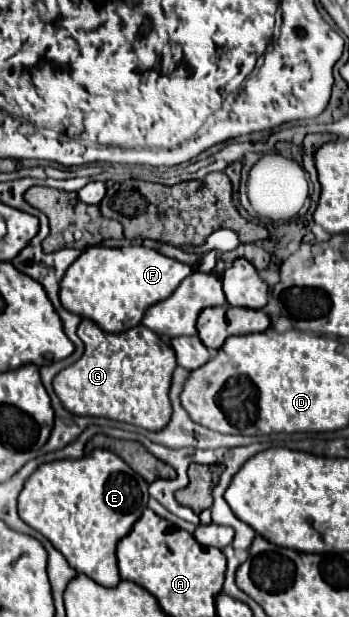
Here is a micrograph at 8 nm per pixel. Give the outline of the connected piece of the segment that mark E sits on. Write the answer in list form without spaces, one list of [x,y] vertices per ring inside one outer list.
[[[93,449],[89,455],[81,459],[63,459],[63,461],[51,461],[39,465],[25,481],[21,493],[19,493],[19,517],[39,531],[43,537],[47,537],[57,551],[61,551],[67,559],[67,563],[83,575],[89,575],[93,581],[101,585],[117,585],[121,581],[117,571],[117,559],[115,559],[115,547],[119,539],[123,539],[133,523],[141,517],[141,513],[147,509],[147,481],[135,473],[121,457],[107,449]]]

